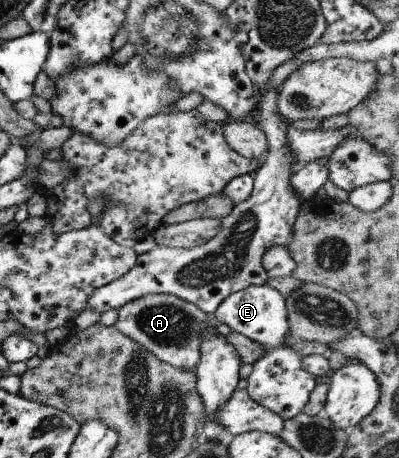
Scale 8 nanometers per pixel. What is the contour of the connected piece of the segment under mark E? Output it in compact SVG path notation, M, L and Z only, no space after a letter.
M248 285L246 289L228 294L211 317L214 323L224 323L232 332L248 337L262 349L261 356L251 363L252 369L245 378L246 393L254 403L287 420L300 413L306 405L315 386L315 377L302 369L300 355L296 355L293 348L284 301L285 298L269 285Z

